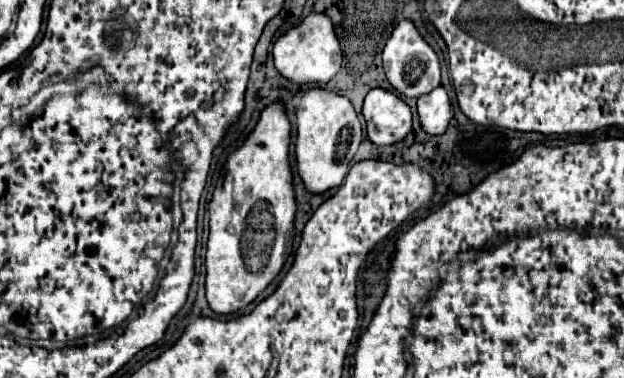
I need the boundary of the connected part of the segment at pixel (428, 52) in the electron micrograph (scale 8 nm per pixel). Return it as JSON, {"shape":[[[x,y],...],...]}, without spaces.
{"shape":[[[402,19],[394,27],[392,35],[388,37],[388,41],[384,45],[382,59],[384,59],[386,77],[390,79],[392,87],[398,89],[400,93],[404,93],[406,97],[426,95],[428,91],[432,91],[434,87],[440,85],[440,61],[438,61],[438,55],[426,43],[426,39],[420,35],[420,31],[418,31],[418,27],[414,25],[412,19]]]}

